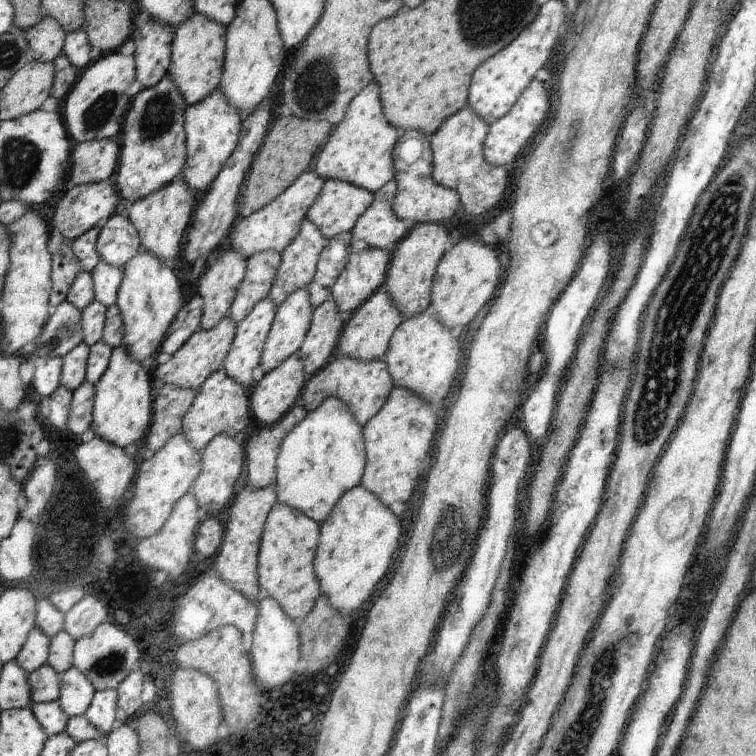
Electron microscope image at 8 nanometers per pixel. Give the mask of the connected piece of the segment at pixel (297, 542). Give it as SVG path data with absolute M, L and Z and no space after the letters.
M276 502L269 513L261 541L258 574L263 597L277 600L281 608L296 622L301 622L316 606L323 594L314 564L320 543L321 524L302 510Z

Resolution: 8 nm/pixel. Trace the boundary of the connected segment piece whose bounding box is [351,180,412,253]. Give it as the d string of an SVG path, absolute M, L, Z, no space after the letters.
M396 180L377 191L375 202L352 230L352 252L385 249L392 252L411 232L412 224L402 221L394 209L399 191Z

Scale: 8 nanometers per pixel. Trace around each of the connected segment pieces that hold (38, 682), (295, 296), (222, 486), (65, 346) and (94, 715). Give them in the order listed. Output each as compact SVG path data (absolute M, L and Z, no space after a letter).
M49 664L29 674L32 686L31 707L39 703L54 703L60 699L61 681L58 672Z
M309 287L294 292L277 309L276 320L264 346L260 367L269 374L304 346L312 330L314 308Z
M217 435L202 453L202 471L192 486L191 492L196 496L197 502L211 515L221 512L235 496L235 484L243 474L245 464L245 451L243 446L233 440L229 435Z
M62 302L49 317L49 324L40 338L35 340L36 348L31 354L65 358L73 348L84 342L83 318L83 312L77 305Z
M96 691L92 706L86 712L86 717L107 736L115 722L117 722L118 692L112 691Z

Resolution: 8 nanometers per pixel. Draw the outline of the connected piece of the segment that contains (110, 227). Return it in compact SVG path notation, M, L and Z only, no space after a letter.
M115 214L101 227L97 248L105 262L124 268L143 250L138 228L129 217Z

